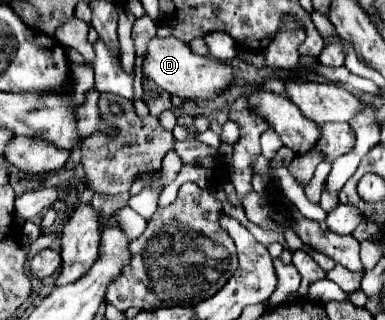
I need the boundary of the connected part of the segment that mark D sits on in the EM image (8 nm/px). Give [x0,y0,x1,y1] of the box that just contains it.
[141,35,233,99]

